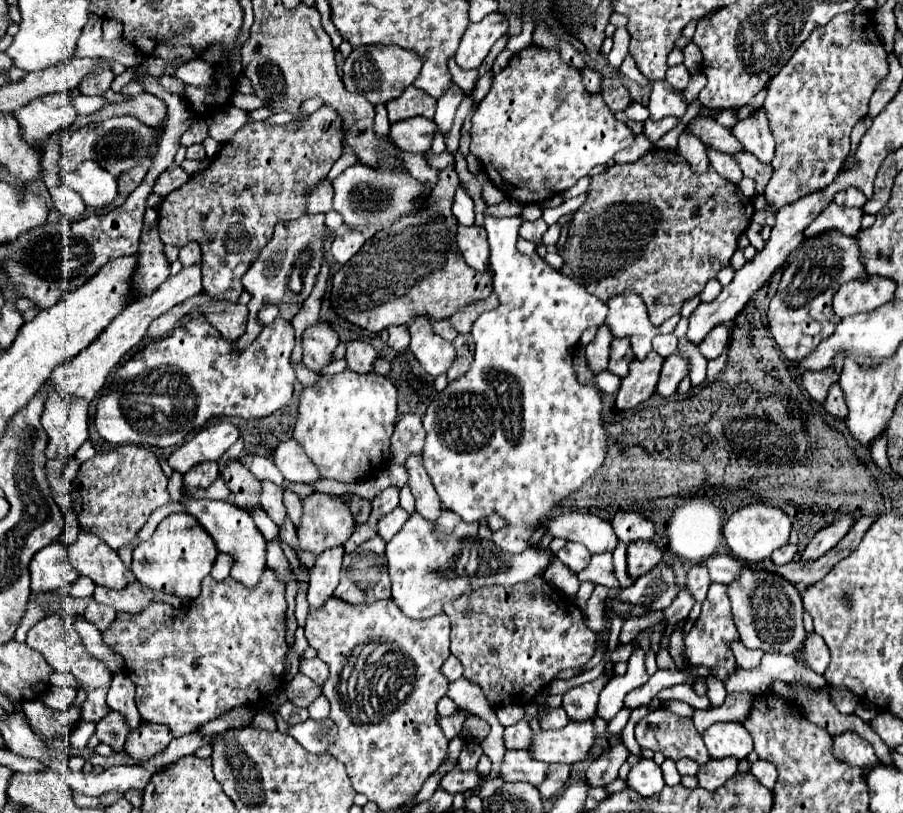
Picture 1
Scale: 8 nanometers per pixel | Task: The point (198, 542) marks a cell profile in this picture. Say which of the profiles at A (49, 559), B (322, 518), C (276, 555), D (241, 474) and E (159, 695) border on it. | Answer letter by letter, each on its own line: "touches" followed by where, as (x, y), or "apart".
A: apart
B: apart
C: apart
D: apart
E: touches (201, 588)

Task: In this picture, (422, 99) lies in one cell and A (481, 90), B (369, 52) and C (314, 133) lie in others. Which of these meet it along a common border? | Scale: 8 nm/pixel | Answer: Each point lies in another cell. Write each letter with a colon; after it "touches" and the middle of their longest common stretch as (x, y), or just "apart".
A: apart
B: touches (400, 94)
C: apart

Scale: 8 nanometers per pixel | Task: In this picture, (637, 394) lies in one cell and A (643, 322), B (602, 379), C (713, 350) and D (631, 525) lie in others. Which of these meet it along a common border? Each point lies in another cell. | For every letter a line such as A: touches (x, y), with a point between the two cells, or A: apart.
A: touches (645, 357)
B: touches (618, 388)
C: apart
D: apart

